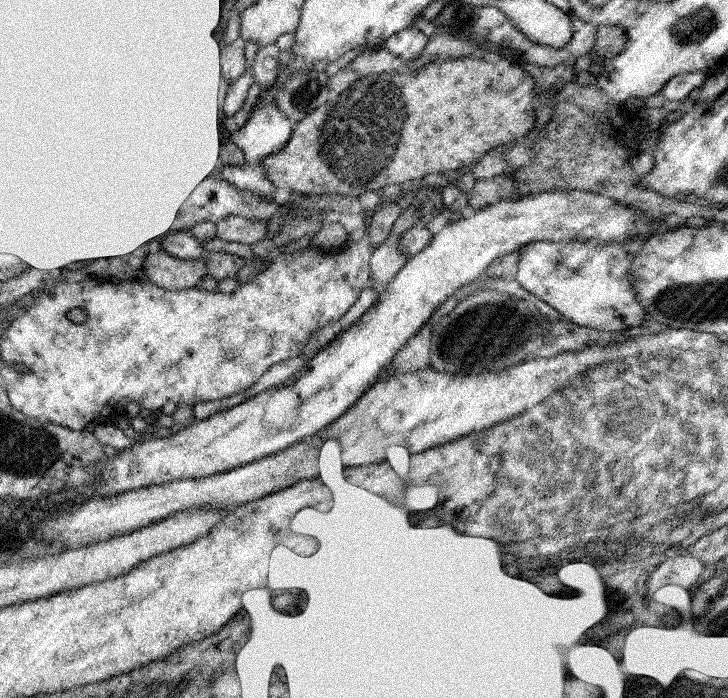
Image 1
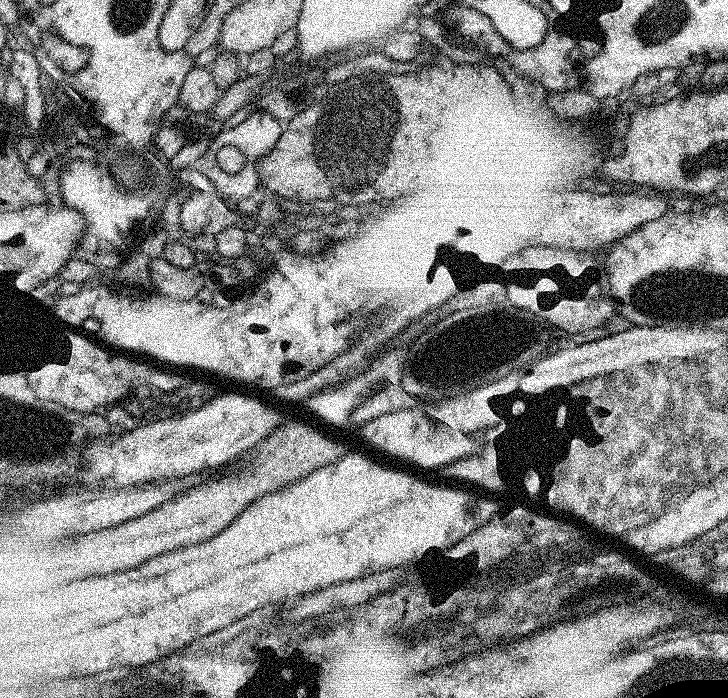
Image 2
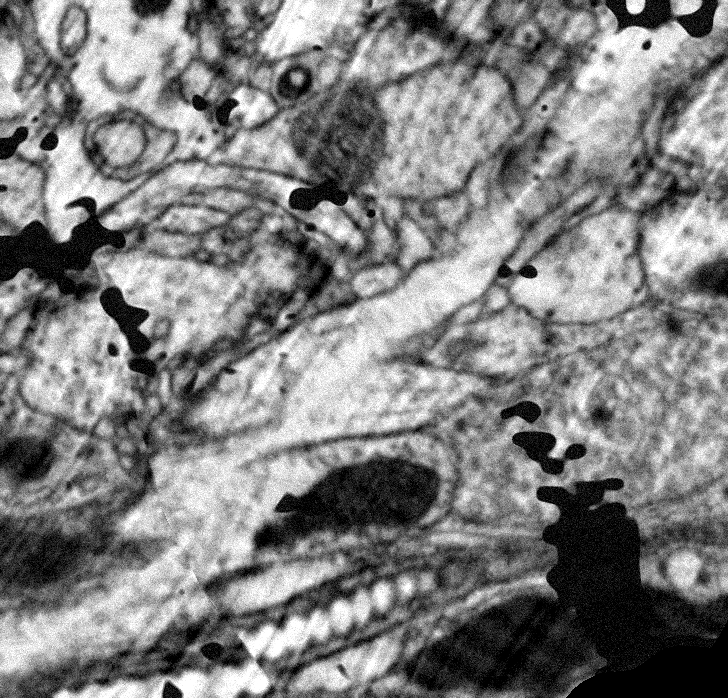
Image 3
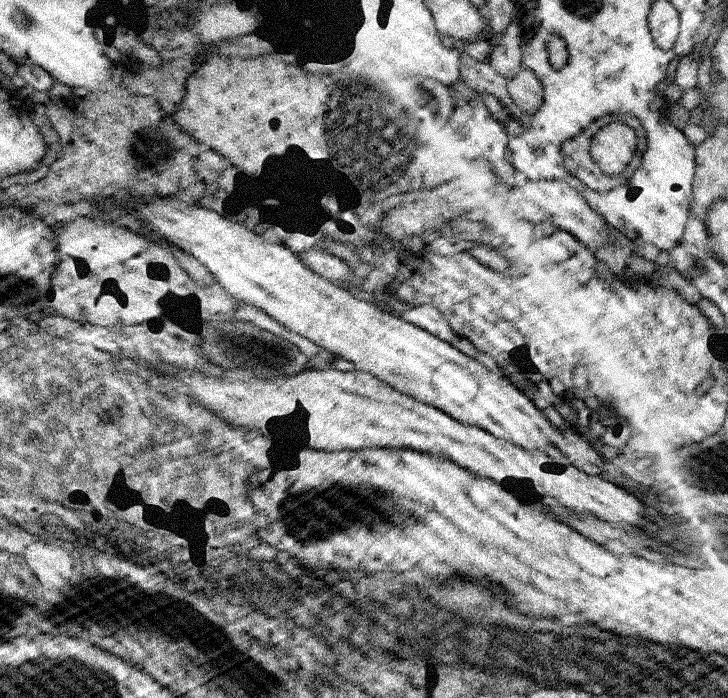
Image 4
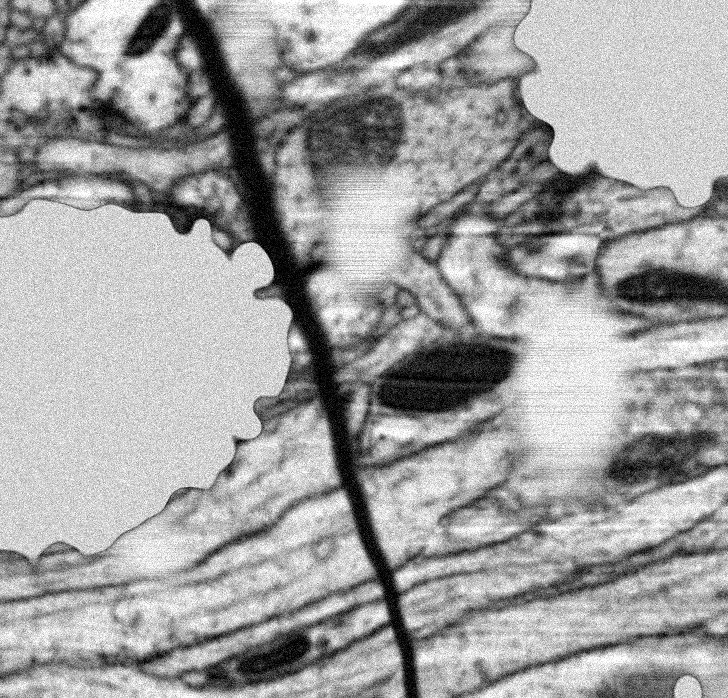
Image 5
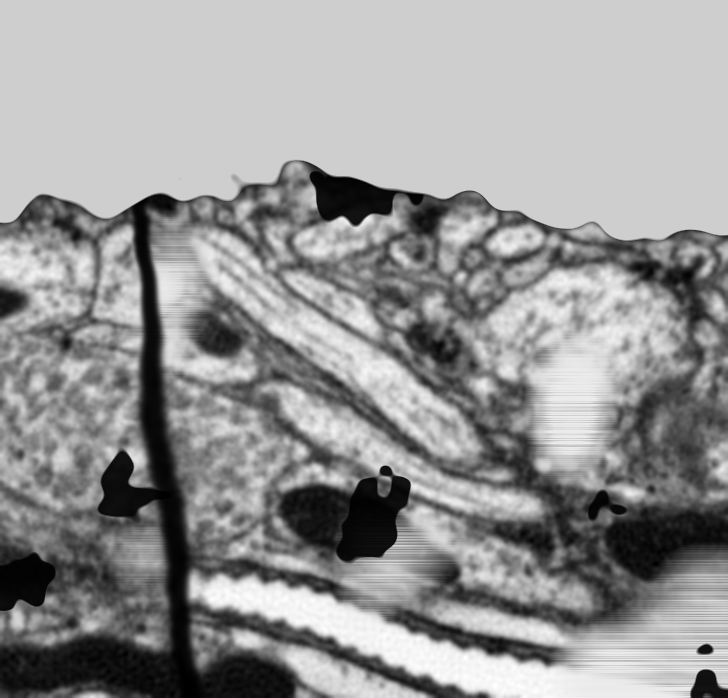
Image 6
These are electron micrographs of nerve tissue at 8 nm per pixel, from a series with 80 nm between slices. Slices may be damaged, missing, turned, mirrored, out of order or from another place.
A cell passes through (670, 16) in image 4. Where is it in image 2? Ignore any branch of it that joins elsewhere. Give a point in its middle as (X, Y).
(69, 57)

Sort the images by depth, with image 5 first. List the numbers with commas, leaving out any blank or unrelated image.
5, 2, 1, 4, 3, 6

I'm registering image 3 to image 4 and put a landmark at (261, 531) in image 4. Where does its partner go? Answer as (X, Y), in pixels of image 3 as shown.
(452, 509)

